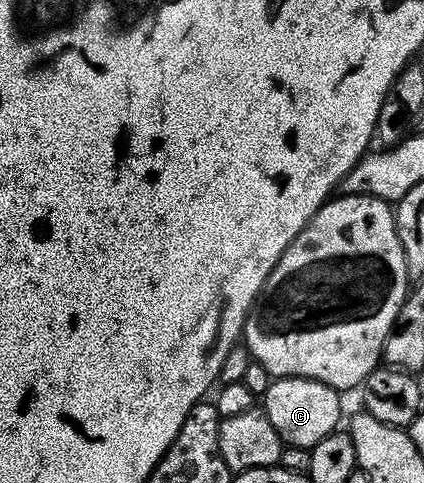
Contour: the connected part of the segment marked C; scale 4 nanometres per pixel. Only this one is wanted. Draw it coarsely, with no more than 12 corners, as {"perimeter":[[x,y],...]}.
{"perimeter":[[294,375],[272,380],[265,416],[282,444],[338,430],[342,396]]}

